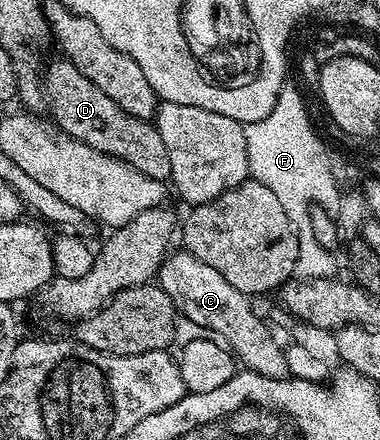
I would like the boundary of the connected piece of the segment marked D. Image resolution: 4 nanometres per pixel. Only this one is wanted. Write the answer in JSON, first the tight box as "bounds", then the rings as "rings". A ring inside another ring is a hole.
{"bounds":[43,57,171,181],"rings":[[[57,57],[53,64],[46,66],[43,71],[43,86],[45,89],[45,98],[47,100],[47,111],[51,116],[52,122],[60,127],[65,134],[72,139],[83,141],[91,145],[91,149],[99,149],[99,153],[107,153],[127,165],[131,169],[139,169],[139,173],[147,173],[147,177],[155,177],[162,181],[171,180],[171,157],[167,154],[167,145],[163,145],[163,137],[159,137],[156,126],[150,120],[131,117],[131,113],[123,113],[103,89],[99,89],[93,82],[87,81],[75,65],[71,65],[68,59]]]}

